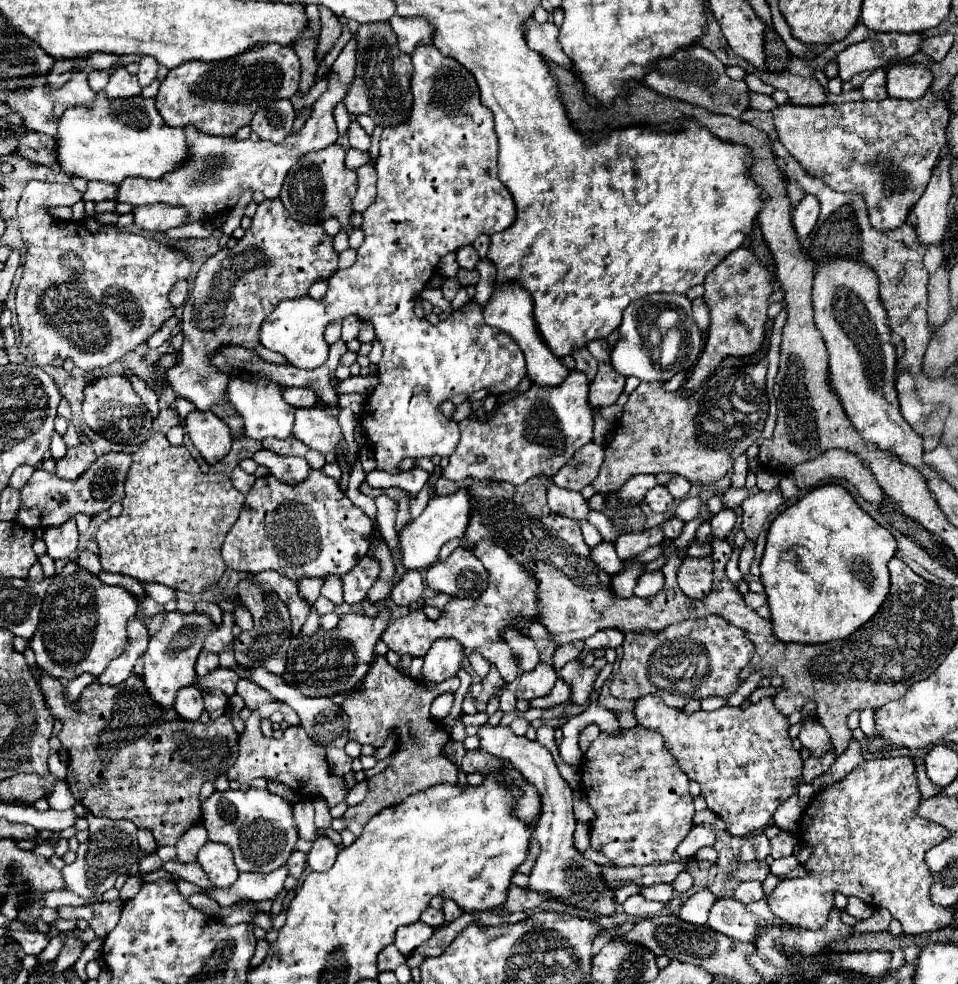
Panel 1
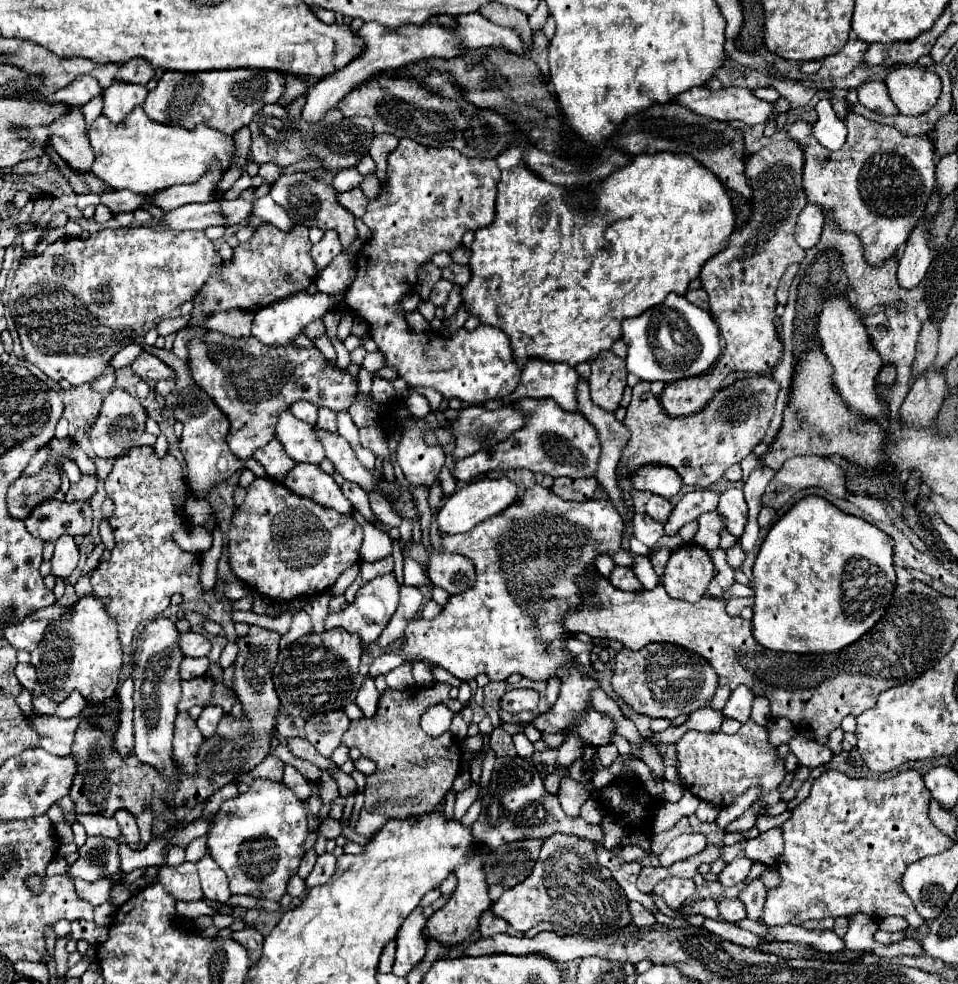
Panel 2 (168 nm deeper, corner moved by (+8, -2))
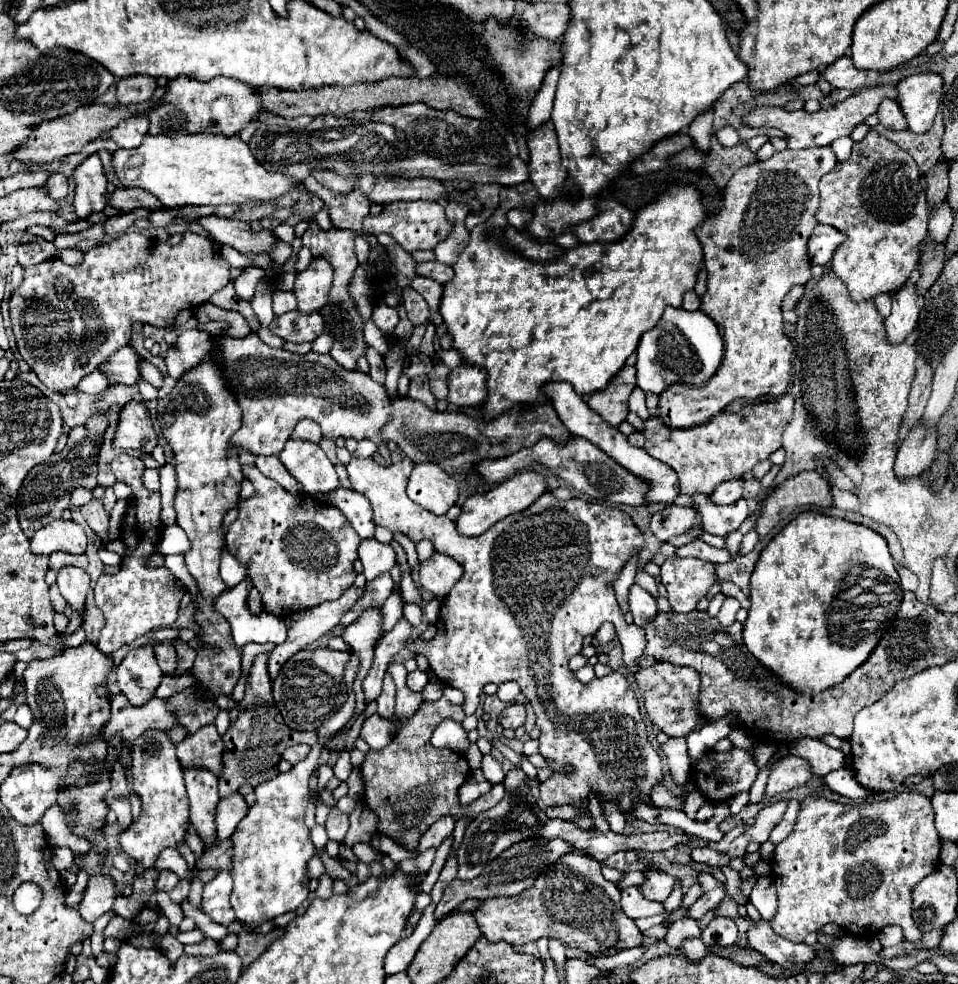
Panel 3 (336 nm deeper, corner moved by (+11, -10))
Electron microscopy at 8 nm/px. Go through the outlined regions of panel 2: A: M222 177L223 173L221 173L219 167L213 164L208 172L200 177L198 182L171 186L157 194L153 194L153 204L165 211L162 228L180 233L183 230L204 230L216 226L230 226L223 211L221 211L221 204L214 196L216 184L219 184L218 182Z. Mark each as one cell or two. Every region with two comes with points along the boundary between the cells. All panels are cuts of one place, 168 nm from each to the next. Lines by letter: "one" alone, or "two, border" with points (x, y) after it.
A: two, border (217, 200), (207, 203), (186, 203), (165, 211)

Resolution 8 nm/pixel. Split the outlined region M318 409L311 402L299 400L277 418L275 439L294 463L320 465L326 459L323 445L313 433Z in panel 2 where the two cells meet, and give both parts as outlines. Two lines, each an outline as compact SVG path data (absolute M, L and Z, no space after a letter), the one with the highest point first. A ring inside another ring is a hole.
M299 400L295 404L292 404L290 413L294 414L299 420L315 427L318 420L318 409L319 407L316 407L311 402Z
M290 409L277 418L275 432L275 439L281 442L294 463L320 465L326 459L323 445L313 433L313 426L296 418Z

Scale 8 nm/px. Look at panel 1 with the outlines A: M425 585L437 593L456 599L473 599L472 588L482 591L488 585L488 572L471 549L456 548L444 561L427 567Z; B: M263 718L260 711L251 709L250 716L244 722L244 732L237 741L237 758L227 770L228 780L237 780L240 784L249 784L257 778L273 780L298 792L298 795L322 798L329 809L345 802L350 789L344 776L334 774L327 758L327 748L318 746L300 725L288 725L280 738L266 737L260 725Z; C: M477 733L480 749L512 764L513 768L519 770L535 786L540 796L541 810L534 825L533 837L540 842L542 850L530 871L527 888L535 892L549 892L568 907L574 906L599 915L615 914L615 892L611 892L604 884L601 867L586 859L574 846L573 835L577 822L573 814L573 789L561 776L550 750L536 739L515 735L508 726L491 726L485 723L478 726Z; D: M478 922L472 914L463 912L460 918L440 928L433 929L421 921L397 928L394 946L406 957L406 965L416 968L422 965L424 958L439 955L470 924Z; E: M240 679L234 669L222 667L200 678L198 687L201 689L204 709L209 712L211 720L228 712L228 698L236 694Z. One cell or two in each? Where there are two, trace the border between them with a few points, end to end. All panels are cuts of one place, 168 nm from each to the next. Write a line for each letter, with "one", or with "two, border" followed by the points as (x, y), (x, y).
A: one
B: one
C: one
D: two, border (434, 929), (421, 943), (406, 957)
E: two, border (201, 691), (220, 690), (228, 697)

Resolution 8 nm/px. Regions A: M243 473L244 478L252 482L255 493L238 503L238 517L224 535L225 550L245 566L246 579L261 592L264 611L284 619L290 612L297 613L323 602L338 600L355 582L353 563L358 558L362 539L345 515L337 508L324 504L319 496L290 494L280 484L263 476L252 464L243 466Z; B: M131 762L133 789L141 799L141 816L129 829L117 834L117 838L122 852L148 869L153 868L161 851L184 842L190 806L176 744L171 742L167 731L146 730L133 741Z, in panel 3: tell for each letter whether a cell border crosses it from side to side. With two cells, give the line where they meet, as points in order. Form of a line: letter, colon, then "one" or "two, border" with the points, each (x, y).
A: one
B: one

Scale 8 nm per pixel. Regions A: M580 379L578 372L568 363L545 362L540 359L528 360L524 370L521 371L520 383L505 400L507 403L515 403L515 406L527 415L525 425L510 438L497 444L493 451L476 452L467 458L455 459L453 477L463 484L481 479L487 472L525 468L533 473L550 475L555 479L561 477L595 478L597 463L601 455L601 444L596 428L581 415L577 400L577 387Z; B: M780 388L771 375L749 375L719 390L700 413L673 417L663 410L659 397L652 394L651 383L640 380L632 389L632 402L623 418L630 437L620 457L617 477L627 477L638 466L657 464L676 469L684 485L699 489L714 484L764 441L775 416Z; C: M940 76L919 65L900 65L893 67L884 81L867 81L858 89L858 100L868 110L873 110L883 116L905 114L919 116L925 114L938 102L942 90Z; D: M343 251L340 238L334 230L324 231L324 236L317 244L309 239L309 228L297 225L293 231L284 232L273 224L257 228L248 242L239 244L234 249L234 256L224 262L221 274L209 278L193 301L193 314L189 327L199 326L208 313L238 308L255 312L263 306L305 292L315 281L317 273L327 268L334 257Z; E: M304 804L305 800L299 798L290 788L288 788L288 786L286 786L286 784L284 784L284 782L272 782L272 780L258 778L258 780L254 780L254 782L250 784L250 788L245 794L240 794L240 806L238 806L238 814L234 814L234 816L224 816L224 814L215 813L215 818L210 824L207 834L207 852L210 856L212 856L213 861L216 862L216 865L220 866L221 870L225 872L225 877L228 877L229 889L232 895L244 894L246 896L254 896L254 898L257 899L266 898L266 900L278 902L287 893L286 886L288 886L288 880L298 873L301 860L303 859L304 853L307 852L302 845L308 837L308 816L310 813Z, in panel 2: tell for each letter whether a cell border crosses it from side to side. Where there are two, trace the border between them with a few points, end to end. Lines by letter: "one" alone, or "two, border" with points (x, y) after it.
A: two, border (515, 403), (523, 397), (538, 399), (548, 397), (554, 400), (562, 409), (580, 413)
B: one
C: two, border (882, 81), (885, 83), (889, 98), (899, 112)
D: two, border (313, 244), (309, 254), (312, 265), (317, 272)
E: one

